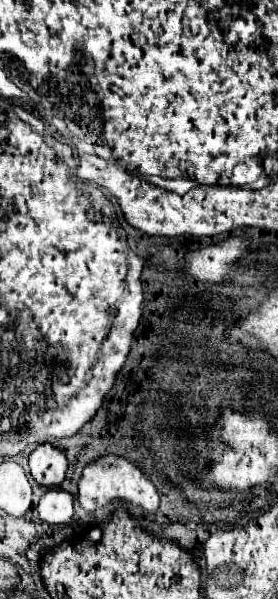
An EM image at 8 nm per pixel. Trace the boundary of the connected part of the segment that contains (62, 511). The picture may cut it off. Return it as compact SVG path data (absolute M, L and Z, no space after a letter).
M51 488L37 504L41 520L49 524L67 524L73 518L73 494L61 488Z

